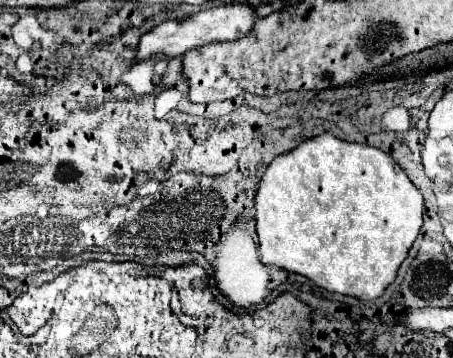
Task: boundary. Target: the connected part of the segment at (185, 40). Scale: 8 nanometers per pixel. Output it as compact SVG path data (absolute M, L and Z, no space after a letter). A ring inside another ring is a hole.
M228 4L228 6L214 6L202 12L196 12L188 16L186 20L168 20L152 28L150 32L140 36L138 50L132 62L142 62L154 56L166 56L166 58L176 58L184 56L184 52L200 48L202 44L212 44L212 42L232 42L238 38L244 38L250 28L254 26L254 16L256 10L250 4Z

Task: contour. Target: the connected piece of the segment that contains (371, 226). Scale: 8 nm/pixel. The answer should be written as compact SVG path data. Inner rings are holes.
M320 134L304 140L292 152L276 156L264 172L256 194L260 262L302 274L328 292L376 300L394 282L400 264L408 256L422 226L422 212L422 192L390 154L368 144L352 144L332 134Z

